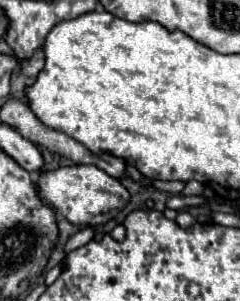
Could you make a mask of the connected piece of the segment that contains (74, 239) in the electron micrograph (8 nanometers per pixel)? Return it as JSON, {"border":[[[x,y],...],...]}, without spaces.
{"border":[[[85,228],[85,230],[77,232],[77,234],[73,234],[73,236],[67,240],[67,244],[65,244],[65,254],[69,254],[69,252],[77,250],[79,246],[87,244],[91,238],[93,238],[93,228]]]}

